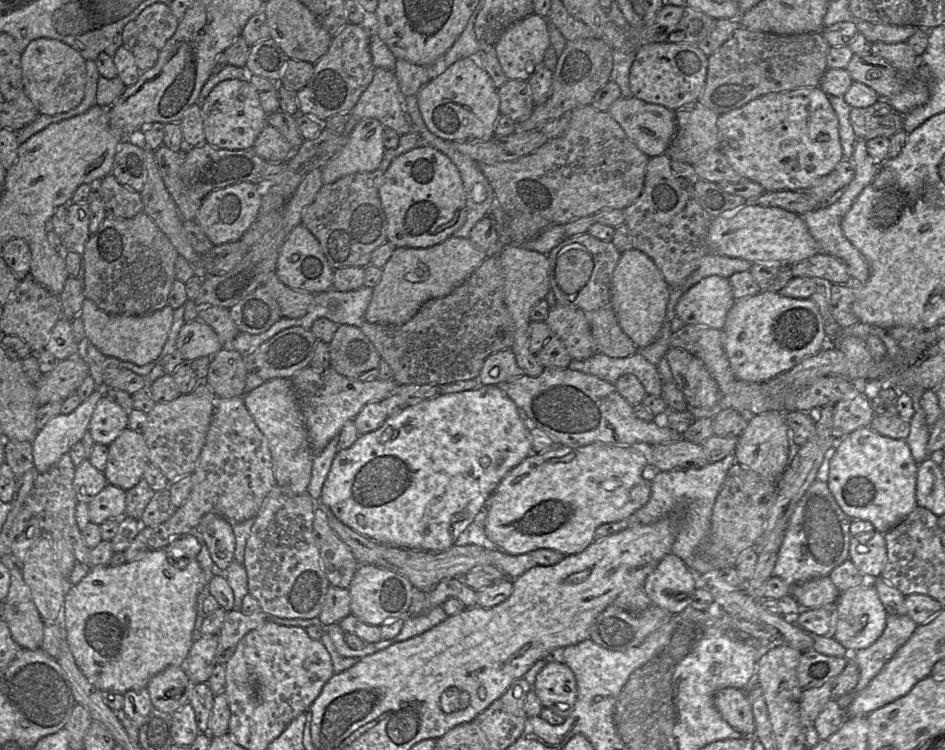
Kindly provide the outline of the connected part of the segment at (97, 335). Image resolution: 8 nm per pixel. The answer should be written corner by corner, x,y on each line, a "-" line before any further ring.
86,298
79,314
83,321
85,337
101,353
123,361
143,366
161,353
173,323
174,309
169,305
143,316
109,314
100,310

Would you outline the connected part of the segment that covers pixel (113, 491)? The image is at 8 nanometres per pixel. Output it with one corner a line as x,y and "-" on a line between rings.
107,483
89,503
90,522
101,525
108,519
121,519
125,516
126,491

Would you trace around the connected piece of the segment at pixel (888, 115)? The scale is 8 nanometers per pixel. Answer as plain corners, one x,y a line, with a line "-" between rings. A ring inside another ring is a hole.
886,99
865,108
852,108
850,121
858,139
868,141
878,136
890,138
904,130
904,115
896,111

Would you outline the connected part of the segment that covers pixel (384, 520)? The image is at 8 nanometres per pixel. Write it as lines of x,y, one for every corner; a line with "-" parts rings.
480,385
472,390
437,395
388,416
381,427
359,435
351,447
338,451
323,484
318,505
320,503
327,507
343,524
377,543
432,553
444,552
454,544
458,544
460,534
480,520
500,481
532,453
531,429
532,427
526,422
516,404
497,385

